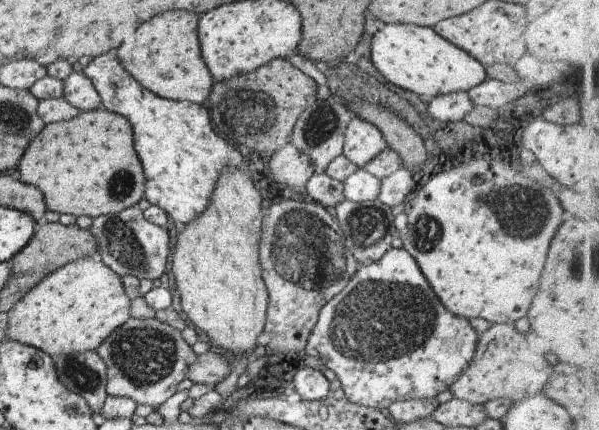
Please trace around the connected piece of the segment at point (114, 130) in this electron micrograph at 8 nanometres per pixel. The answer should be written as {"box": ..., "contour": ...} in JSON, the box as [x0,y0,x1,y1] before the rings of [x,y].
{"box":[17,107,145,217],"contour":[[[104,107],[89,112],[81,112],[71,120],[47,124],[35,137],[31,138],[17,168],[17,179],[25,184],[41,189],[45,195],[46,208],[57,213],[67,213],[73,217],[92,217],[116,214],[144,198],[145,175],[136,153],[134,132],[131,123],[120,114],[112,113]]]}

